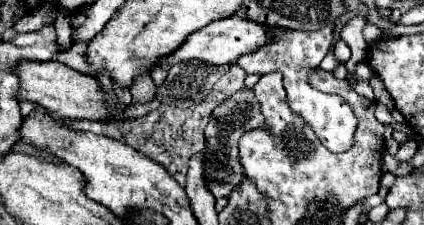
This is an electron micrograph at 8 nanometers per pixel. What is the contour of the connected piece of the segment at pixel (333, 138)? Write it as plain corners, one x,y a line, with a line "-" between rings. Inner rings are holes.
335,24
325,26
323,30
317,32
297,32
297,30
281,30
281,28
273,28
273,32
277,32
277,40
273,40
273,44
265,44
265,48
261,48
261,52
255,52
253,56
243,56
241,60
237,60
237,64
247,74
267,74
273,70
281,72
285,80
287,102
291,112
299,114
307,122
307,126
313,128
313,132
329,152
335,154
347,152
355,142
353,134
357,130
357,118
351,106
341,96
319,92
311,88
307,82
309,70
317,68
321,60
327,56
327,52
333,48

